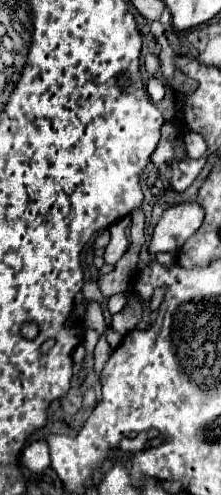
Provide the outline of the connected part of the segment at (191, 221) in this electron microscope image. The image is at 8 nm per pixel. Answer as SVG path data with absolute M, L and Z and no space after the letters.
M191 201L167 209L153 231L149 253L177 253L183 243L201 227L203 209Z

